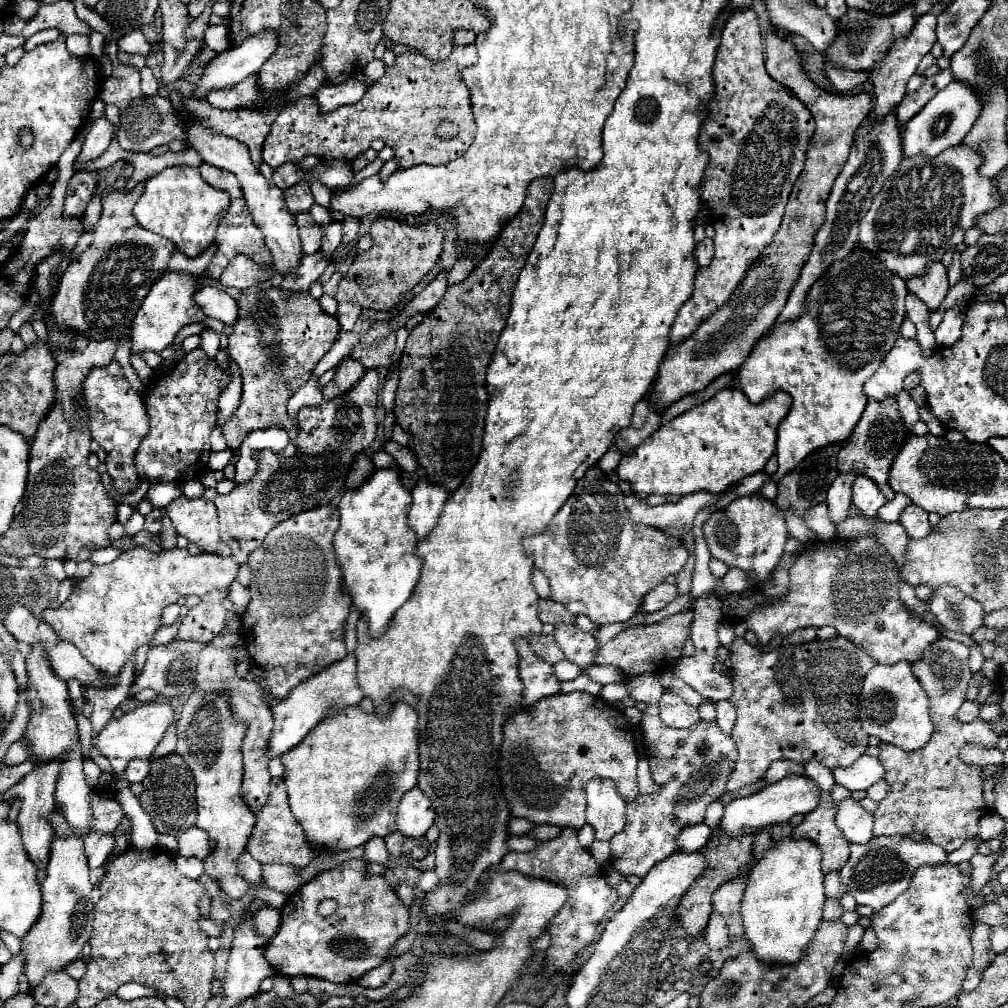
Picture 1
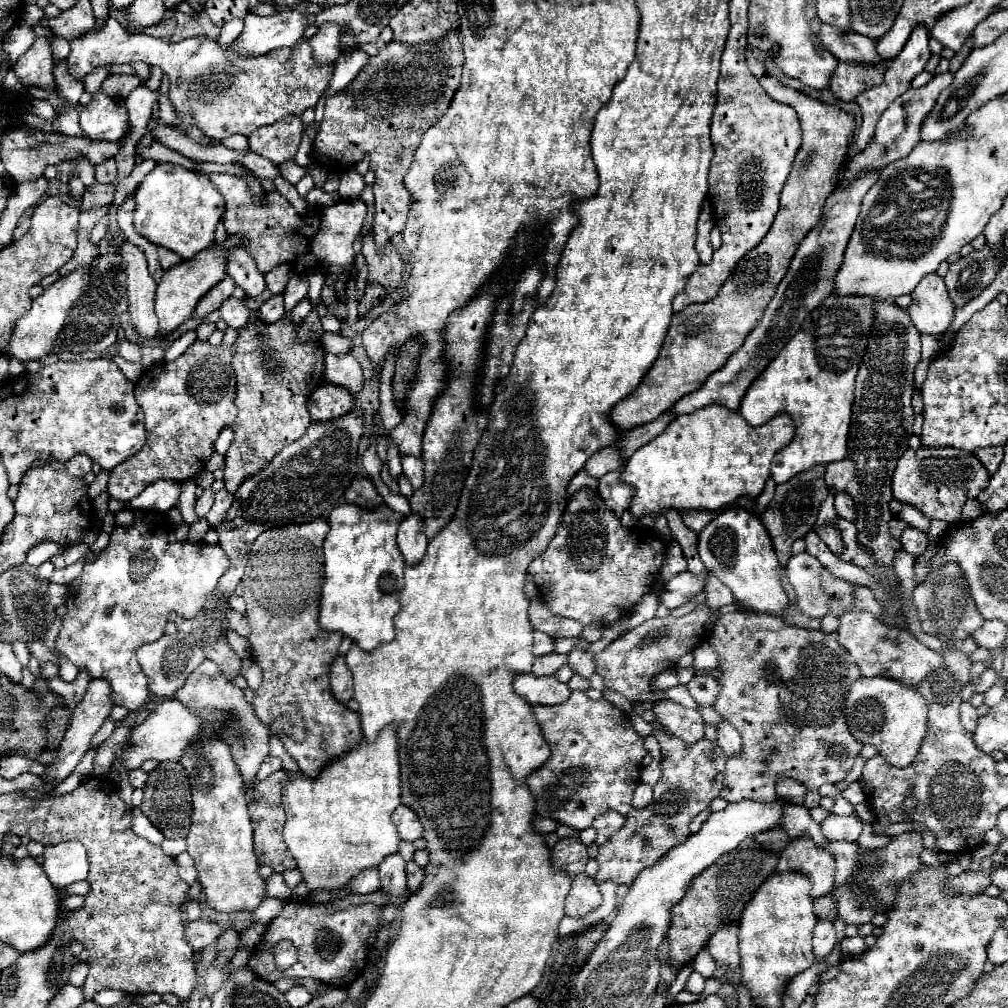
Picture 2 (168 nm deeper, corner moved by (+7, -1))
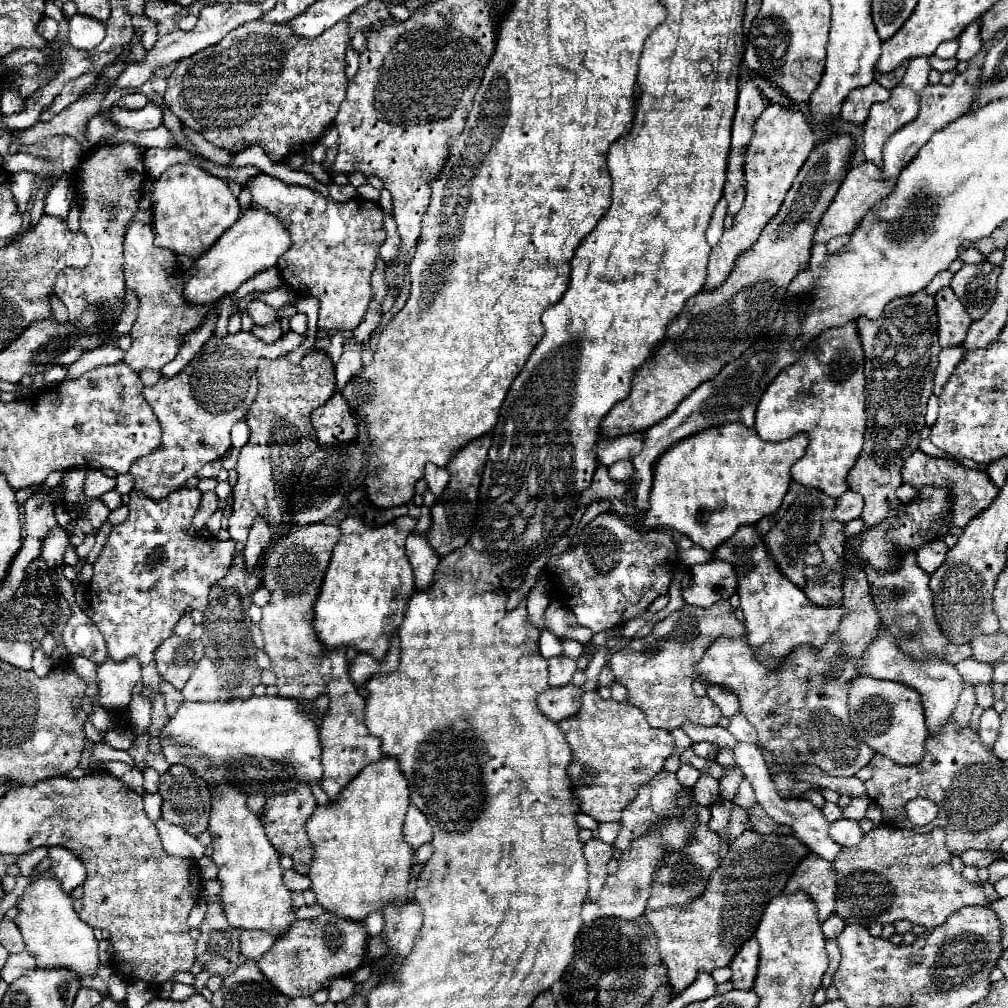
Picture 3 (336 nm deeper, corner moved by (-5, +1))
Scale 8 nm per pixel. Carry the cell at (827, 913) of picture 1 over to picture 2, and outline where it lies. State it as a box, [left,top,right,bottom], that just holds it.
[814,919,838,959]

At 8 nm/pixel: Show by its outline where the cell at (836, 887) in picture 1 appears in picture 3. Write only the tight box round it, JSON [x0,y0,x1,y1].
[822,913,844,939]

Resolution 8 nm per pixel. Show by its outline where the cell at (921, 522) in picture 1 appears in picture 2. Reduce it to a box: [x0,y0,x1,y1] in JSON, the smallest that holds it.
[900,527,928,555]

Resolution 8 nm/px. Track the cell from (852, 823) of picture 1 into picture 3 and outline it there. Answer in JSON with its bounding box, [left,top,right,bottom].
[830,819,862,847]

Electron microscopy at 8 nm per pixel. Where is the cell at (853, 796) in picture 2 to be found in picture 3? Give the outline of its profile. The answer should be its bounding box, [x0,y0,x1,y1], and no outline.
[842,797,870,820]

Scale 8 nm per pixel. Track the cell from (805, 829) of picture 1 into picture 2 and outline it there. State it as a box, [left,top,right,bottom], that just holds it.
[776,837,834,897]

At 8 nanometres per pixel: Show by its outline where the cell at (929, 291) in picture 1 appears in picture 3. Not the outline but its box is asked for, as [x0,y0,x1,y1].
[936,287,972,347]

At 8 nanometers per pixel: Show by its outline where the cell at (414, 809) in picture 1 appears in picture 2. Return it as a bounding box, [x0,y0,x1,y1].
[392,805,424,841]

